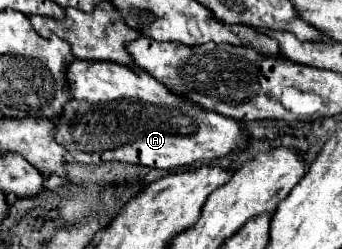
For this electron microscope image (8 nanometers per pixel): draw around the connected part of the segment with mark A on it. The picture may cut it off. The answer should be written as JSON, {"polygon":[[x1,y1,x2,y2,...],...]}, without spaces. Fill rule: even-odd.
{"polygon":[[75,59,67,67,67,83,71,101,63,107,63,113,53,119,53,137,57,137,57,143,61,143,77,163,99,165,101,159,137,163,155,169,175,169,193,163,209,163,233,149,247,147,247,133,241,131,241,125,235,119,217,115,215,111,205,111,203,107,173,95,165,85,135,65,121,67,119,63,85,63]]}

